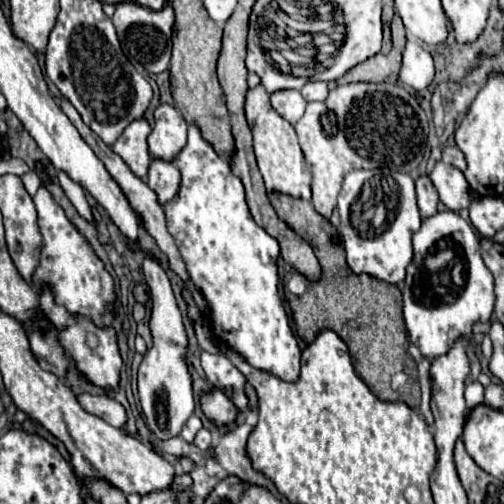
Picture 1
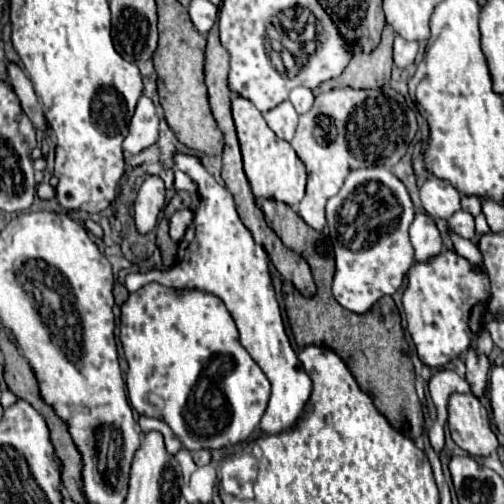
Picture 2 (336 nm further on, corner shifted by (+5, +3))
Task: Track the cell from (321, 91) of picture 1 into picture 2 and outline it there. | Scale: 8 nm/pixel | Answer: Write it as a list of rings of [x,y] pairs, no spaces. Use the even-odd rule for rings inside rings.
[[[299,86],[299,88],[293,88],[293,90],[291,90],[289,100],[291,100],[291,104],[295,106],[295,110],[297,110],[299,114],[303,114],[303,112],[307,112],[307,110],[313,106],[313,92],[311,92],[309,88]]]

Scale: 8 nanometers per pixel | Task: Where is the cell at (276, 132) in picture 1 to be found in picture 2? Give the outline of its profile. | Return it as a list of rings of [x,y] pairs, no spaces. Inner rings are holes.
[[[233,98],[231,110],[233,110],[237,136],[239,136],[241,154],[243,154],[245,174],[249,178],[255,198],[279,200],[279,202],[289,204],[291,208],[297,208],[305,194],[307,172],[303,162],[291,148],[291,144],[275,136],[275,132],[267,126],[263,114],[249,100]]]

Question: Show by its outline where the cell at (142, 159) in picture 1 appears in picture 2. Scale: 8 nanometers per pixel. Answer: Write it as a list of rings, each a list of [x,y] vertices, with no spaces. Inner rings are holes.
[[[141,96],[135,108],[135,114],[129,122],[129,134],[123,142],[127,152],[139,154],[141,150],[153,146],[159,138],[159,118],[153,102],[147,96]]]

